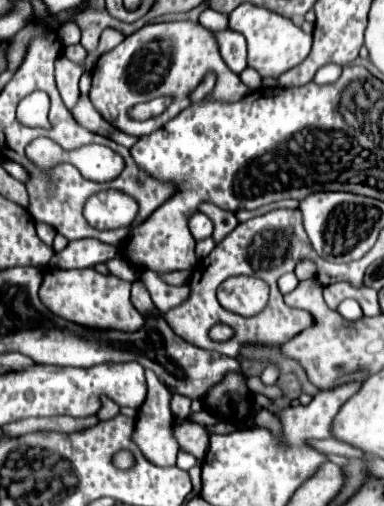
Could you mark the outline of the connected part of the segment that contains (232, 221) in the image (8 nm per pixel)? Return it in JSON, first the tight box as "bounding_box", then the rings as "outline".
{"bounding_box":[200,202,238,242],"outline":[[[202,202],[202,204],[200,204],[200,212],[204,212],[208,218],[212,218],[212,222],[216,224],[216,226],[214,226],[214,234],[212,234],[216,242],[220,242],[220,240],[222,240],[228,232],[232,232],[232,230],[236,228],[236,224],[238,224],[234,212],[222,210],[222,208],[218,208],[216,204],[210,204],[210,202]]]}

